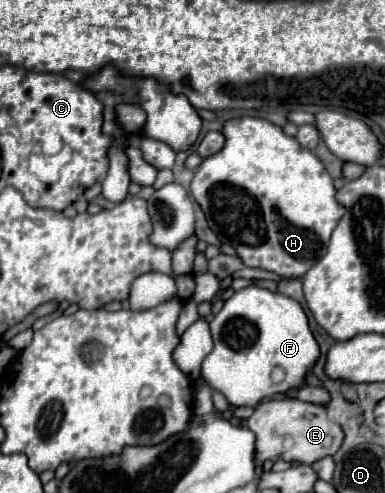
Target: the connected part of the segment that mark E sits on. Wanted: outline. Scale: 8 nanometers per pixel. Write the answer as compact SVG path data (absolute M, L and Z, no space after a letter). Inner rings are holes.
M271 399L263 401L253 415L247 419L247 427L255 433L255 459L259 463L263 461L275 461L275 459L285 459L285 461L297 461L297 463L315 463L323 457L333 457L341 443L343 443L343 429L327 417L327 407L315 405L315 403L305 403L299 399ZM281 435L291 435L293 445L285 447Z

